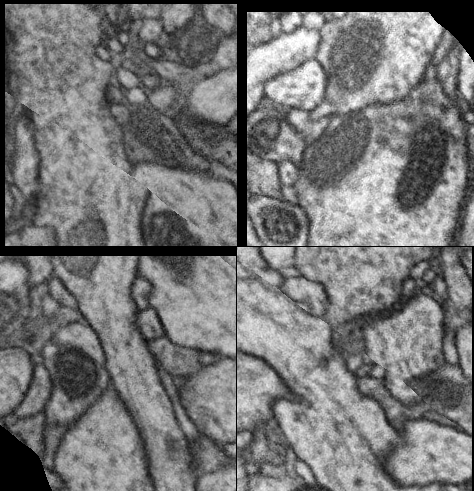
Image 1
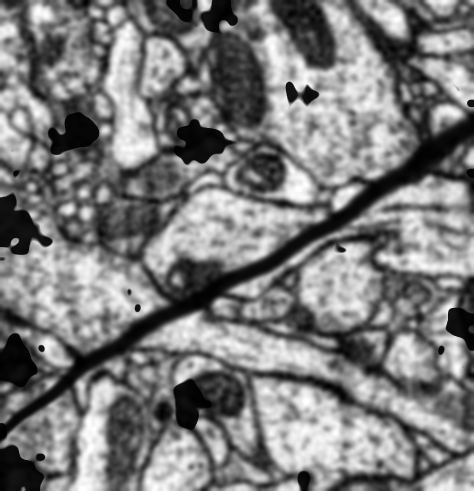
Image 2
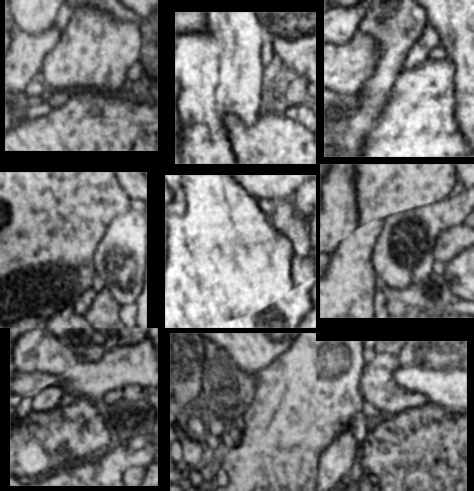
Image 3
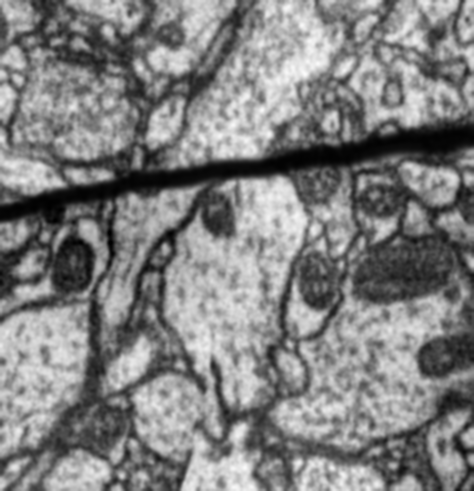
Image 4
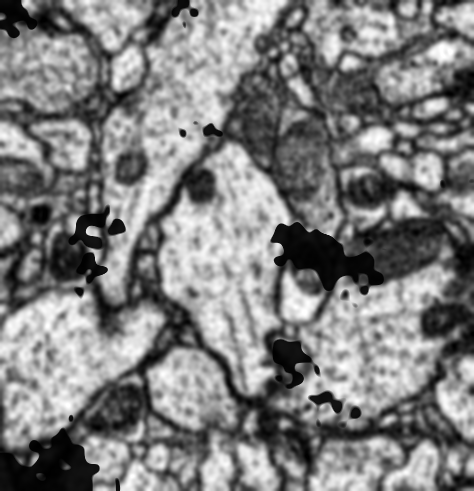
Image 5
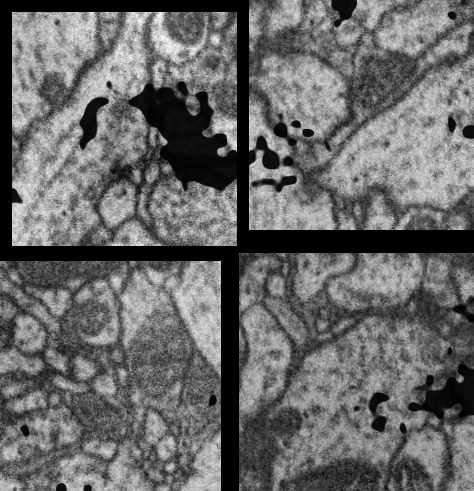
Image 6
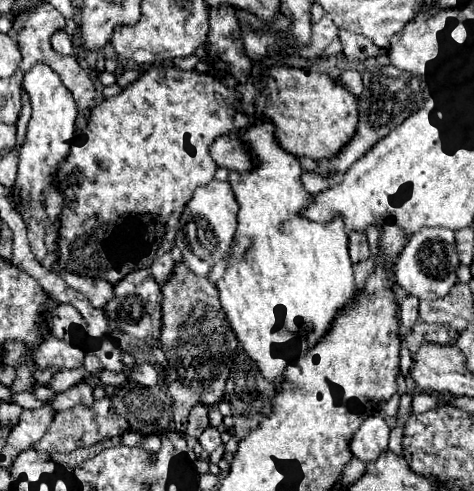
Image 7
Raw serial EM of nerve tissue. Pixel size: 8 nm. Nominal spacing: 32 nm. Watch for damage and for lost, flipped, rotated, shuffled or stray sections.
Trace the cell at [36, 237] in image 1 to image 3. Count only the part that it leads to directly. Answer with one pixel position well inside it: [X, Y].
[377, 389]

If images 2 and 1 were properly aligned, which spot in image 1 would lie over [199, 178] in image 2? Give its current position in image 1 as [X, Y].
[230, 170]

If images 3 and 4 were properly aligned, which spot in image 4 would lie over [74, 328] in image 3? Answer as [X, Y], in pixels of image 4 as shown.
[393, 207]

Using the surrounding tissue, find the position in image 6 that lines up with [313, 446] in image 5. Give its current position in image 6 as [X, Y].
[415, 304]

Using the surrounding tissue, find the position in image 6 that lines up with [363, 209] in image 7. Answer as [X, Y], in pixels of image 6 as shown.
[350, 189]

